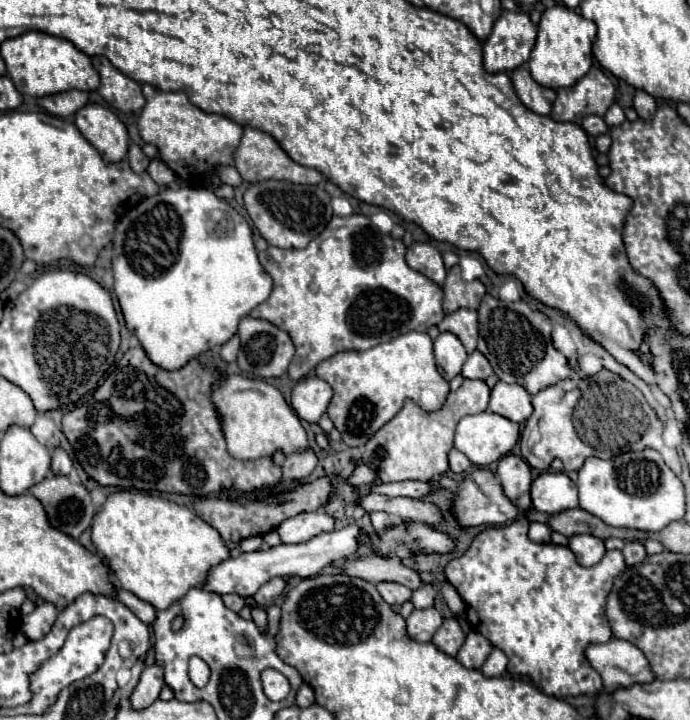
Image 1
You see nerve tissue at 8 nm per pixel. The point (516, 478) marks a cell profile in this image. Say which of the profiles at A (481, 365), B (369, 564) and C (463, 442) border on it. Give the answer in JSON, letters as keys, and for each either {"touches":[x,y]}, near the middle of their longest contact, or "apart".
{"A":"apart","B":"apart","C":{"touches":[501,457]}}

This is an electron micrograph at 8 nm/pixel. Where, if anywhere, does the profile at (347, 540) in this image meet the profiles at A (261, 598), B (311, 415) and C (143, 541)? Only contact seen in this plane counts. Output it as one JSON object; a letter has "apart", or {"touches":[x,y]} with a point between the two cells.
{"A":{"touches":[264,583]},"B":"apart","C":{"touches":[212,567]}}

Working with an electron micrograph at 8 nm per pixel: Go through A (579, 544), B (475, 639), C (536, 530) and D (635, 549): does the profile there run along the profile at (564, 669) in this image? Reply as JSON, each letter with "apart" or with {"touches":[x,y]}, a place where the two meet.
{"A":{"touches":[579,563]},"B":{"touches":[484,637]},"C":{"touches":[532,539]},"D":{"touches":[623,558]}}

